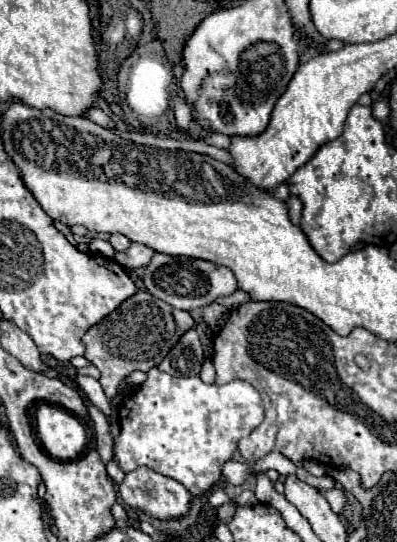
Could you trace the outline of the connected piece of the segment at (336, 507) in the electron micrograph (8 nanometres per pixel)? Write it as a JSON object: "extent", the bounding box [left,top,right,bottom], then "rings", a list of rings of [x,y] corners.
{"extent":[319,488,347,514],"rings":[[[333,488],[333,490],[319,490],[319,492],[325,496],[325,500],[329,502],[331,510],[333,510],[335,514],[341,514],[341,512],[343,512],[343,508],[345,508],[345,504],[347,504],[345,490]]]}

